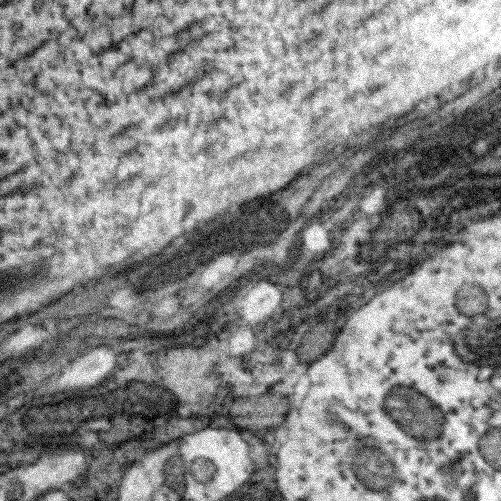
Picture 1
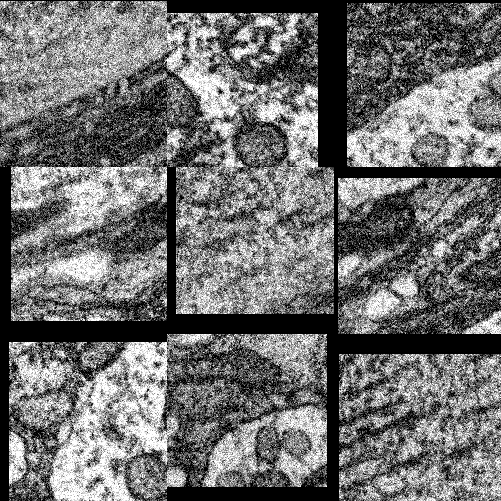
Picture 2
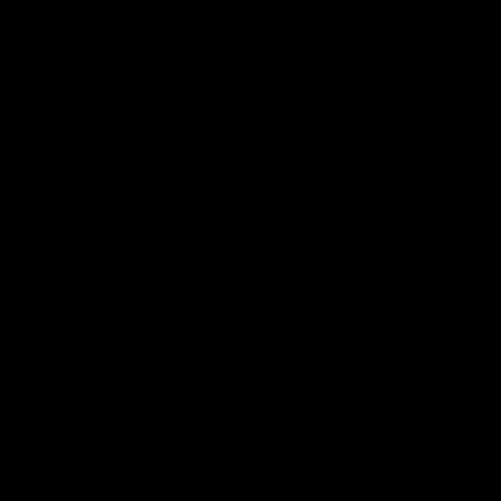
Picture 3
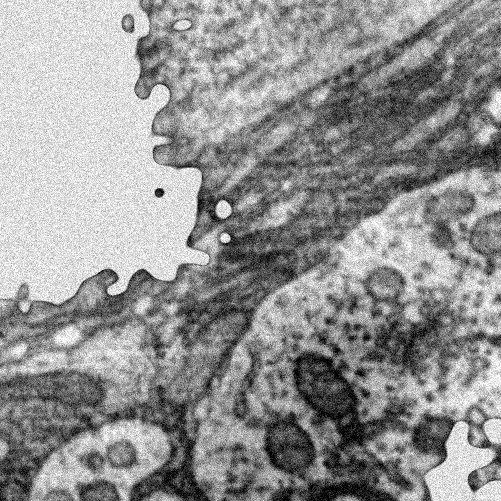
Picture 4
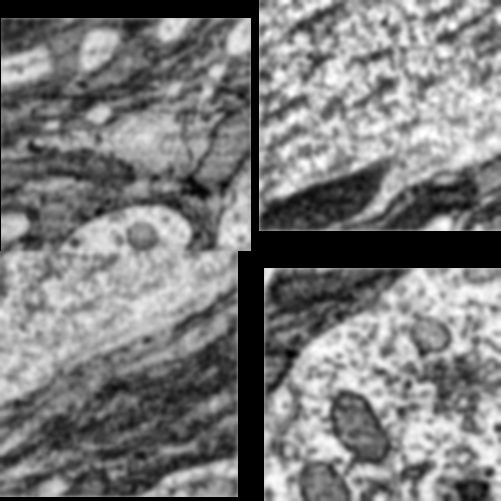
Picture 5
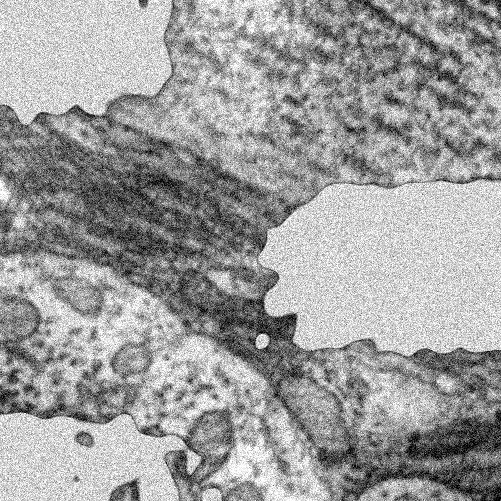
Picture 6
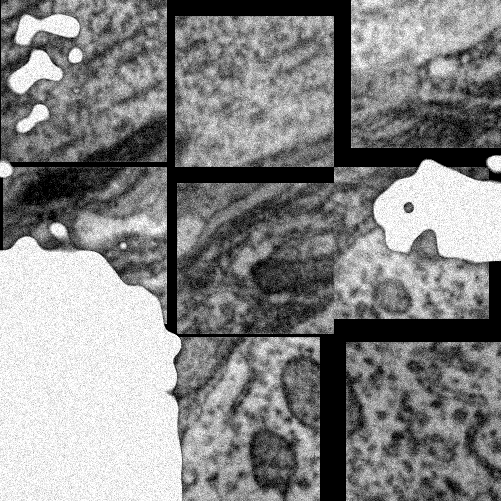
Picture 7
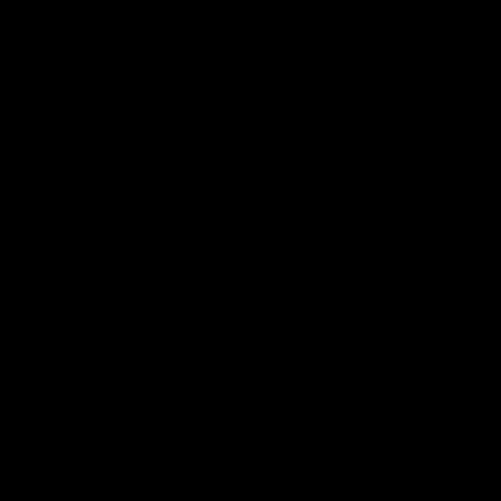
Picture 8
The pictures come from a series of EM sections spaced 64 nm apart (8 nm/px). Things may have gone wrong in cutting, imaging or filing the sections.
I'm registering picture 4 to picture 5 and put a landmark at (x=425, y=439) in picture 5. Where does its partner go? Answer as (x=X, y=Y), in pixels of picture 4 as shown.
(x=386, y=390)

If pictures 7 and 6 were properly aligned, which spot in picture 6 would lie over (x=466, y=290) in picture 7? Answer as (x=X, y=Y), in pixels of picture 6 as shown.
(x=59, y=349)

